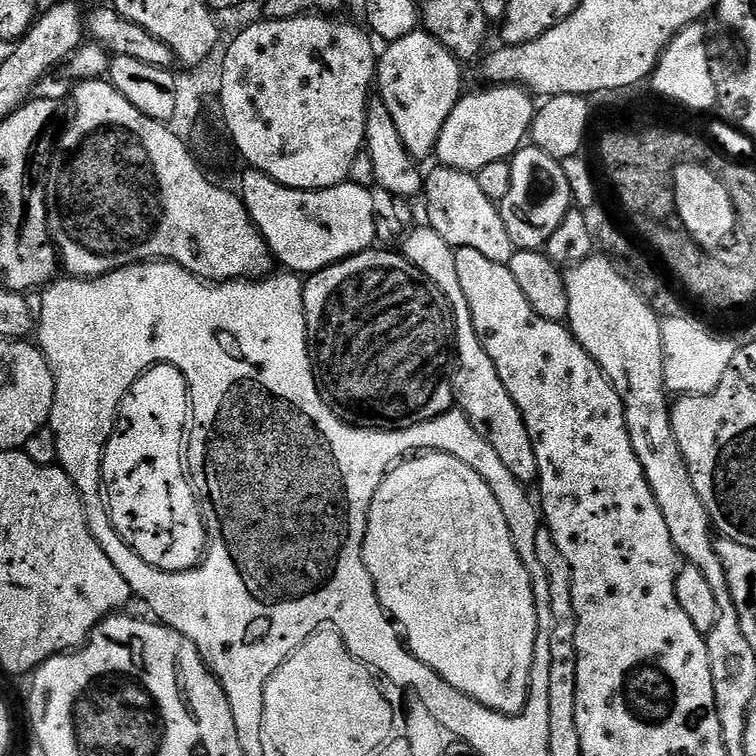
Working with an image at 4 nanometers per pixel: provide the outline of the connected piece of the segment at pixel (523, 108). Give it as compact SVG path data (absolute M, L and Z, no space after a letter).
M488 86L485 92L461 95L436 143L435 159L443 167L476 173L490 162L508 160L529 139L534 115L533 97L519 86Z

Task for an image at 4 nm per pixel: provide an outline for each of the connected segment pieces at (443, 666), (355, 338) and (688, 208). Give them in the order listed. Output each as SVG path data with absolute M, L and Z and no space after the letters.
M425 451L397 463L392 471L385 475L382 486L378 486L374 502L368 511L364 561L366 570L374 582L376 597L380 599L380 605L402 633L408 651L413 652L422 662L426 662L426 666L430 666L430 670L434 670L446 682L450 682L454 690L474 698L482 706L507 716L516 716L524 709L530 695L534 646L538 630L534 590L530 586L530 574L526 574L526 566L522 566L522 558L518 558L514 538L510 538L510 526L506 526L506 518L502 515L502 506L498 506L498 498L490 494L490 486L486 486L486 482L482 482L482 478L478 478L478 474L474 474L474 470L466 466L466 462L458 462L458 458L445 452Z
M369 250L359 252L357 256L347 256L337 264L331 264L321 272L311 273L304 280L304 317L308 327L308 356L312 359L312 373L320 391L320 397L332 413L345 424L354 424L358 428L376 428L379 432L397 432L410 426L418 426L427 420L438 418L449 411L454 404L454 384L450 379L450 369L454 364L454 341L456 338L456 321L452 318L452 307L448 299L399 251L376 252Z
M680 164L672 176L672 189L676 195L675 215L680 216L683 231L705 250L715 250L737 231L735 206L728 187L704 164Z

